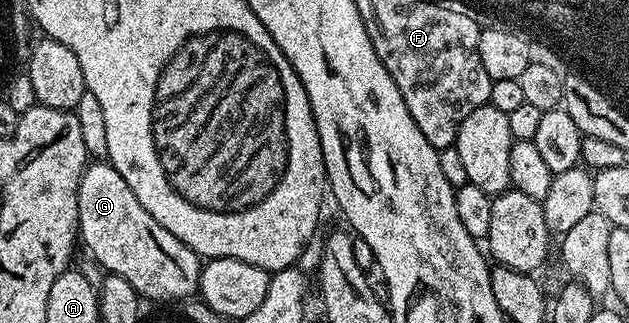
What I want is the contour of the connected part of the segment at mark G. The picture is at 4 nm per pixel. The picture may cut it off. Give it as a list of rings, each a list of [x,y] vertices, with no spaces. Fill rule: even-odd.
[[[91,162],[83,171],[83,177],[79,183],[77,194],[77,206],[79,207],[79,240],[91,251],[91,256],[104,269],[104,273],[125,278],[133,290],[139,292],[144,301],[147,300],[179,300],[186,302],[199,291],[199,274],[201,271],[201,258],[190,248],[181,242],[141,202],[137,202],[137,194],[129,190],[129,182],[117,174],[117,170],[110,162]]]

